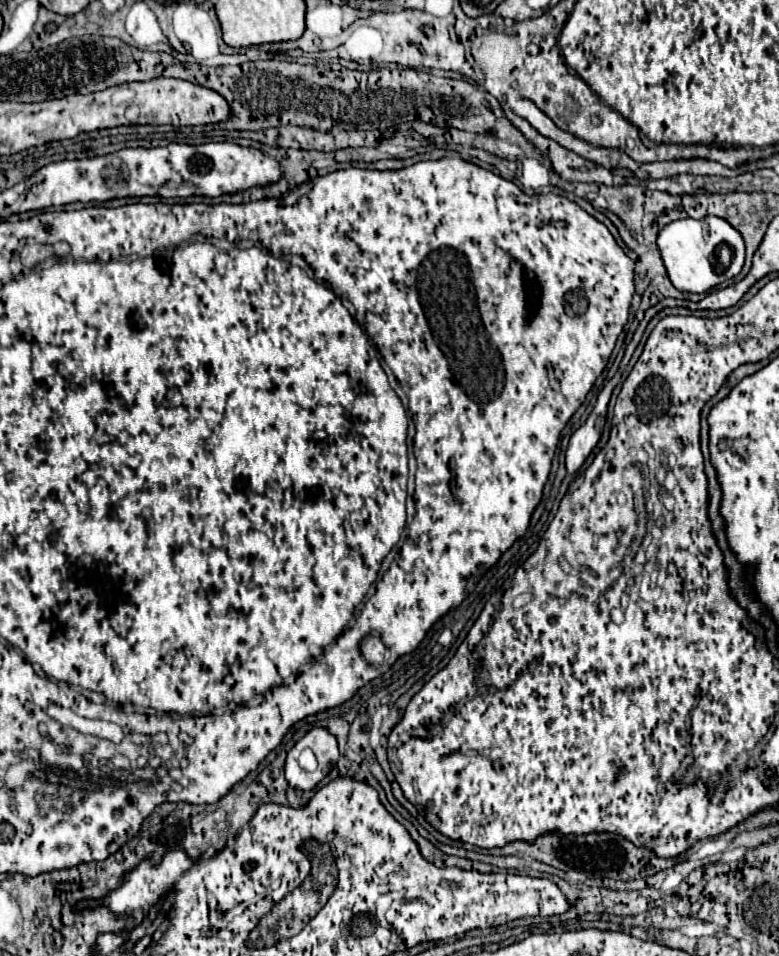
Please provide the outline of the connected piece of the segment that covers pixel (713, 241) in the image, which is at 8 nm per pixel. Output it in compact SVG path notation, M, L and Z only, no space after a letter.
M708 215L704 219L678 219L658 235L658 249L672 285L680 291L704 293L724 281L734 279L744 265L744 239L726 219Z

